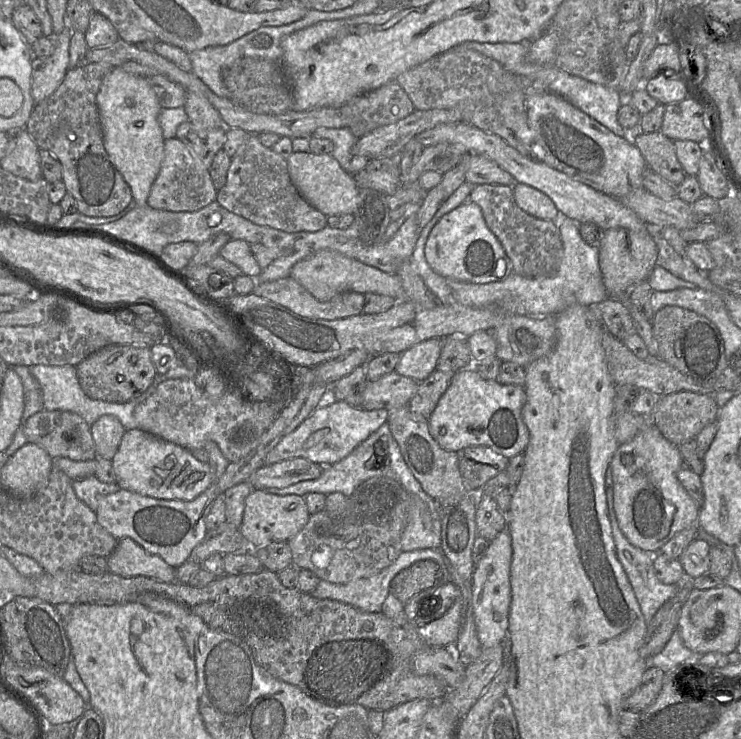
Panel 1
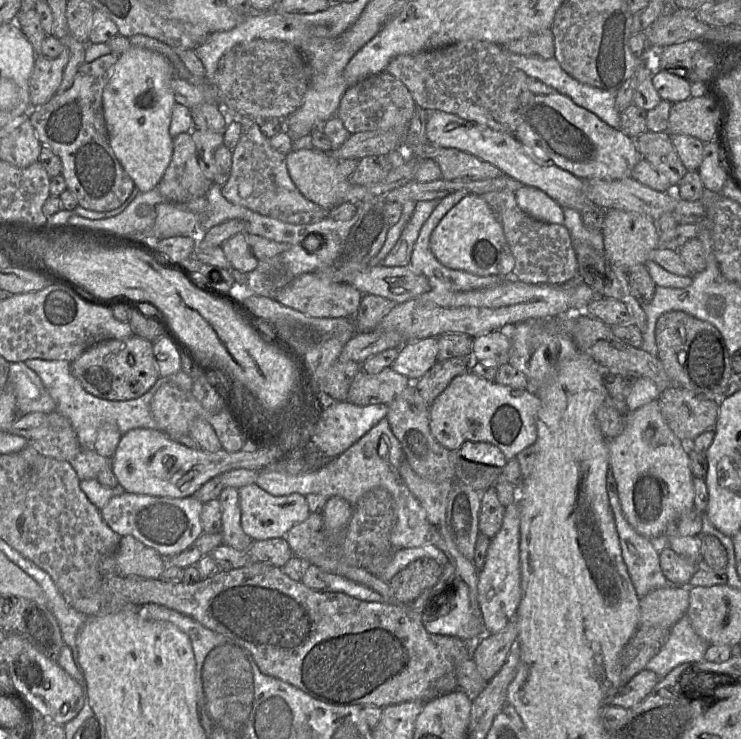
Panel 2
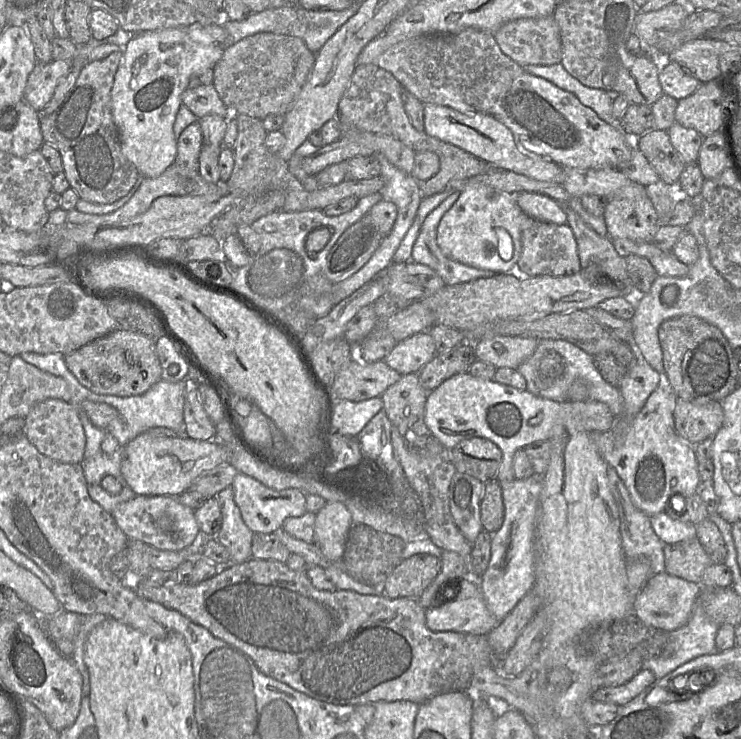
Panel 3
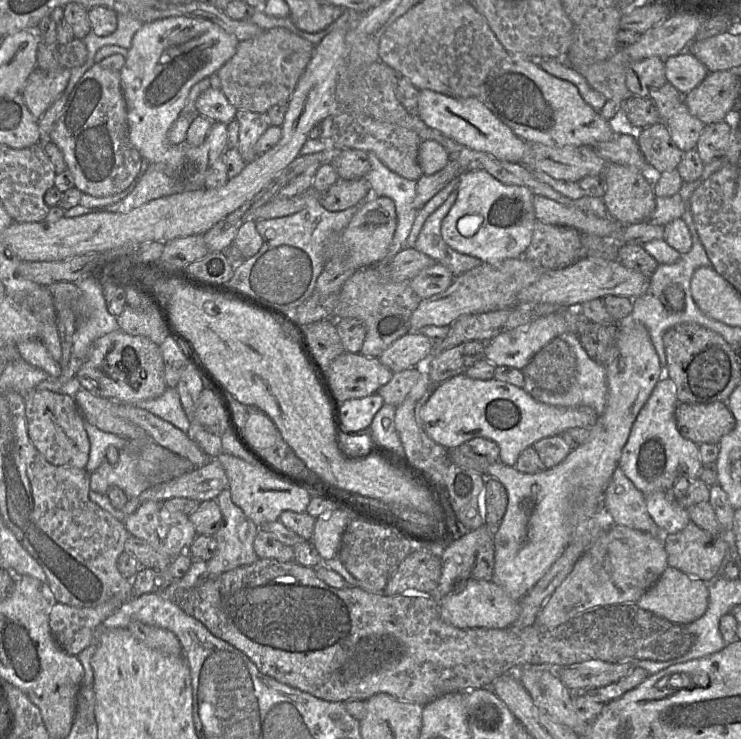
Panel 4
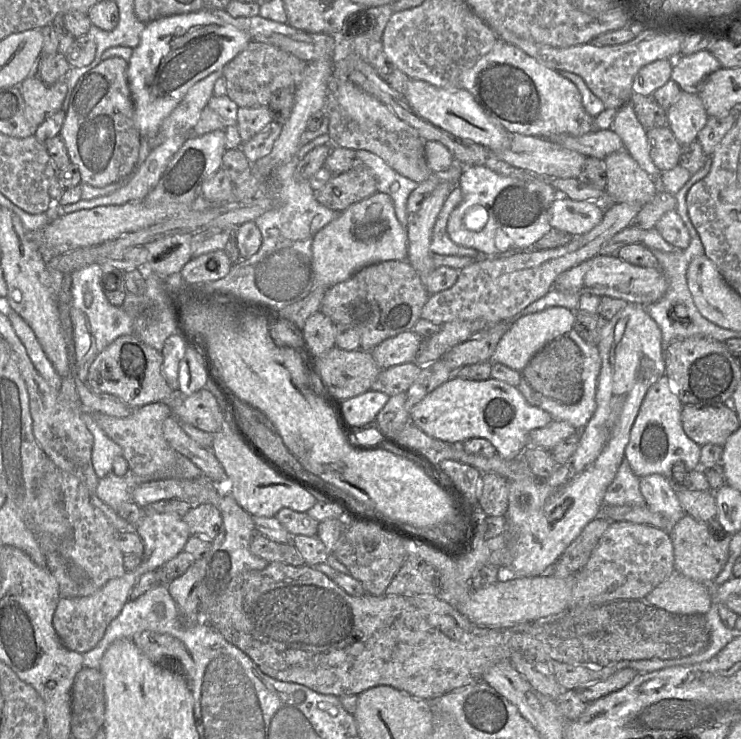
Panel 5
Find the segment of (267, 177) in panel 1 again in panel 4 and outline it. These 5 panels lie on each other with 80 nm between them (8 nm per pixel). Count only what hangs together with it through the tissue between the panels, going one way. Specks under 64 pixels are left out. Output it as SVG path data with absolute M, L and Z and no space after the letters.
M237 109L235 119L239 124L237 150L245 163L253 161L258 155L255 144L269 126L266 113Z

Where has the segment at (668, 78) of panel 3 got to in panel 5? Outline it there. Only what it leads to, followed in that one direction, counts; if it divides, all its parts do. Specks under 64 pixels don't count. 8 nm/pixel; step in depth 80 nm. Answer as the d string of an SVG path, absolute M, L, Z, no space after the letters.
M708 50L679 56L673 64L671 80L675 81L682 92L698 94L707 78L721 68L720 62Z

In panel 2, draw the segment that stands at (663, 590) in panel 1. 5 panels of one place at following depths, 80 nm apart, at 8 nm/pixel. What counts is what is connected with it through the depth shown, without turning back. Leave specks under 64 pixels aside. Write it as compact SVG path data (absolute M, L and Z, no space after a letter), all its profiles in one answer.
M610 466L607 470L606 489L609 497L609 503L615 519L615 526L621 548L621 556L626 565L628 574L639 599L654 589L671 585L661 571L659 563L659 552L654 547L652 541L637 533L625 518L618 496L617 483L612 474Z

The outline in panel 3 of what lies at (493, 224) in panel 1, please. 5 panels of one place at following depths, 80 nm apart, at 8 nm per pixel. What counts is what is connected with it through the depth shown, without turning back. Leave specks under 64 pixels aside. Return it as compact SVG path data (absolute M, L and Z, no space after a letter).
M521 214L521 255L515 270L527 277L537 276L569 276L580 271L577 243L572 229L567 225L556 225L533 219Z

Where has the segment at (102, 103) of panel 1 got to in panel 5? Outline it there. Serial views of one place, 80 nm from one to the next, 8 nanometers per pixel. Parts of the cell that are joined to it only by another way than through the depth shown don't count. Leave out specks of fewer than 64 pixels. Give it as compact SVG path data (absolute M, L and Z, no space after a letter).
M210 10L166 16L147 23L127 68L134 121L141 137L155 137L163 120L178 106L188 90L222 69L251 41L247 32L224 22Z

